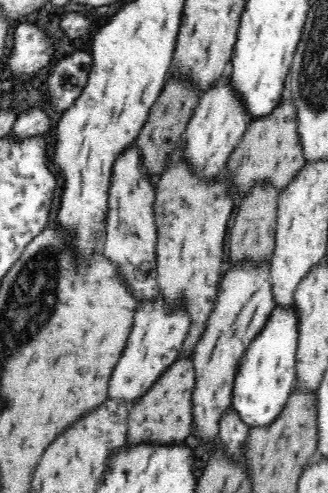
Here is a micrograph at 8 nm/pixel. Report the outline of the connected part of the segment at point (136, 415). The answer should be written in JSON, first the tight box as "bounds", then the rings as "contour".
{"bounds":[127,353,196,445],"contour":[[[192,353],[180,355],[159,375],[159,379],[143,393],[139,399],[131,401],[128,411],[127,443],[143,443],[143,441],[160,441],[179,445],[191,435],[194,421],[192,395],[196,377],[192,364]]]}

